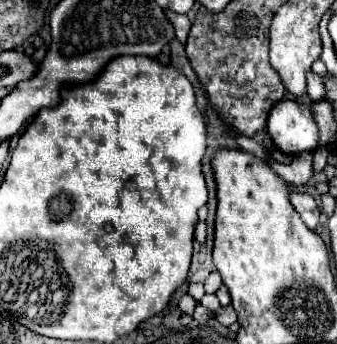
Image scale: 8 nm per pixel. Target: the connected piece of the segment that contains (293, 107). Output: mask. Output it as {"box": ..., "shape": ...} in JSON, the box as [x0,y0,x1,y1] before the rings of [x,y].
{"box":[267,99,321,155],"shape":[[[281,99],[269,113],[267,131],[273,145],[285,155],[321,149],[313,103]]]}

